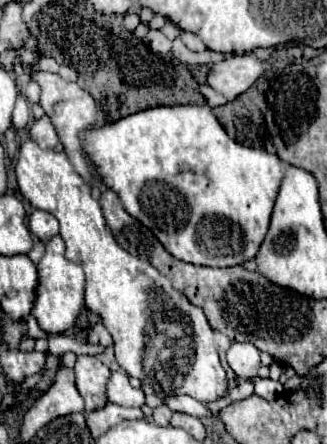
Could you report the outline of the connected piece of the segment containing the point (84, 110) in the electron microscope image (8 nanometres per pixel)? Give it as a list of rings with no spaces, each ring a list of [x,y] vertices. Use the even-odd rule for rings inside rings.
[[[32,70],[30,76],[32,76],[34,82],[40,84],[40,90],[42,90],[40,92],[40,106],[44,108],[46,116],[52,120],[68,160],[72,160],[72,166],[76,168],[76,172],[82,178],[90,180],[90,160],[84,154],[80,132],[96,122],[96,102],[94,102],[94,98],[88,92],[84,92],[76,82],[66,82],[58,74],[42,72],[42,70]]]

